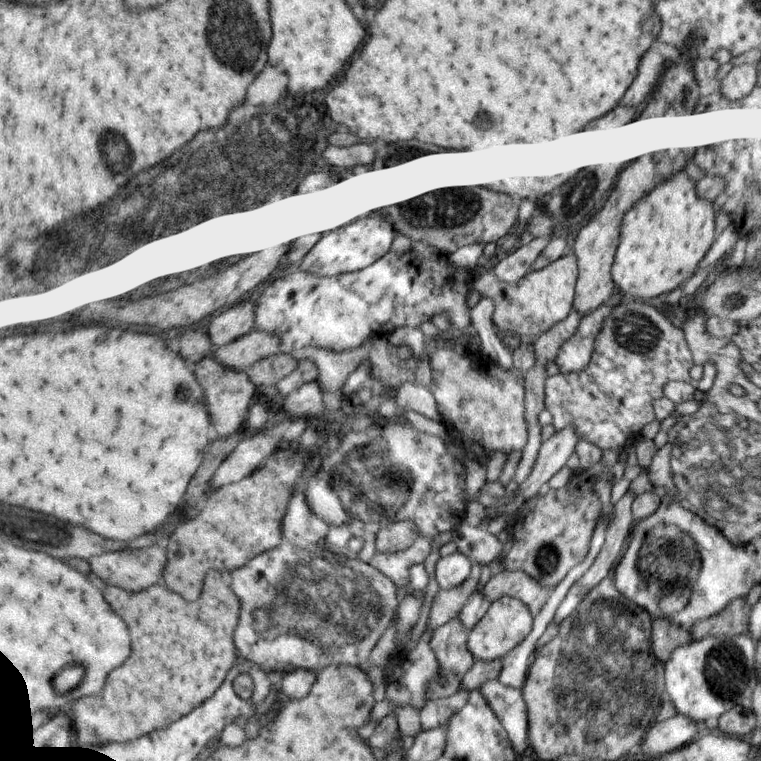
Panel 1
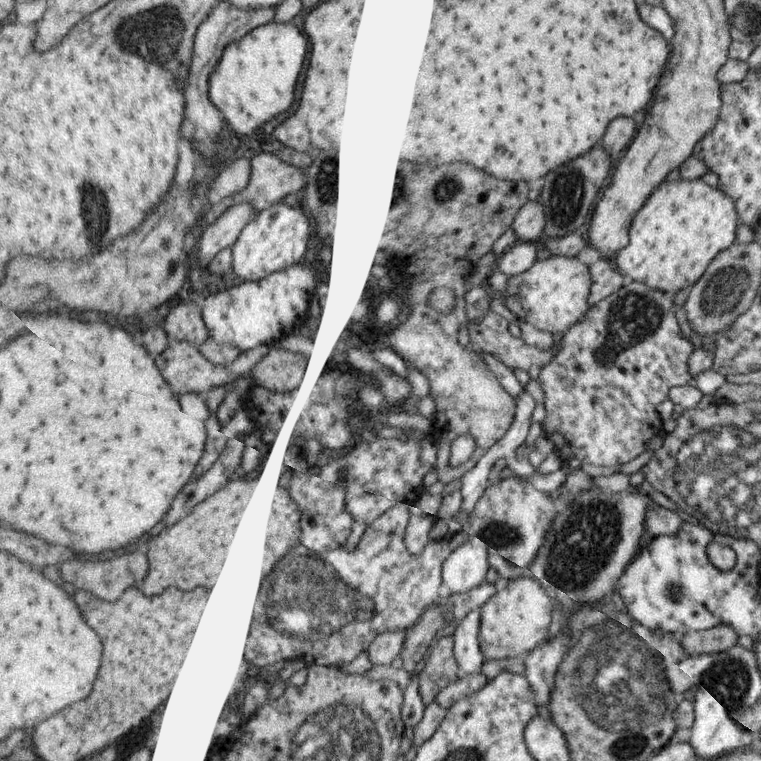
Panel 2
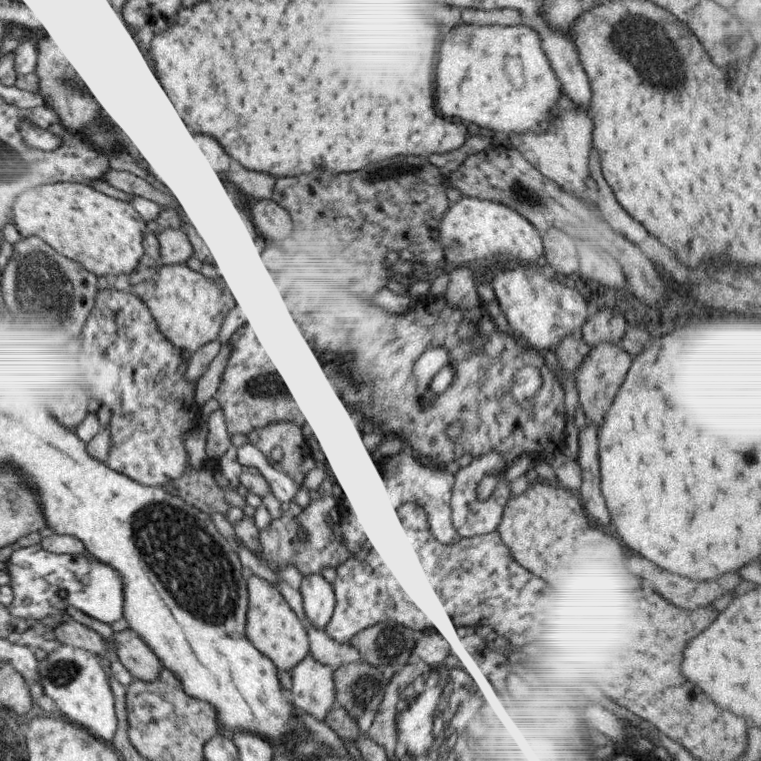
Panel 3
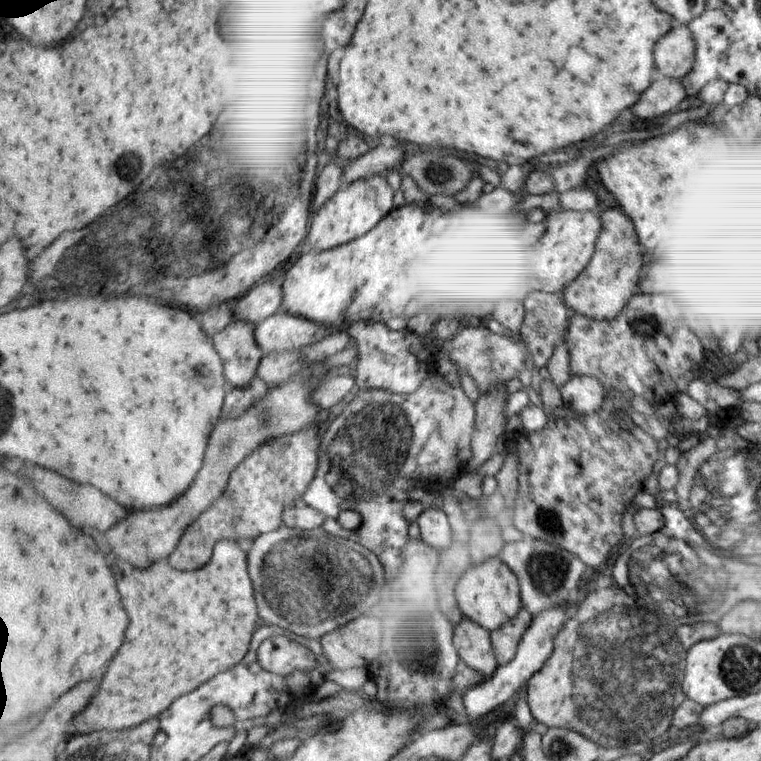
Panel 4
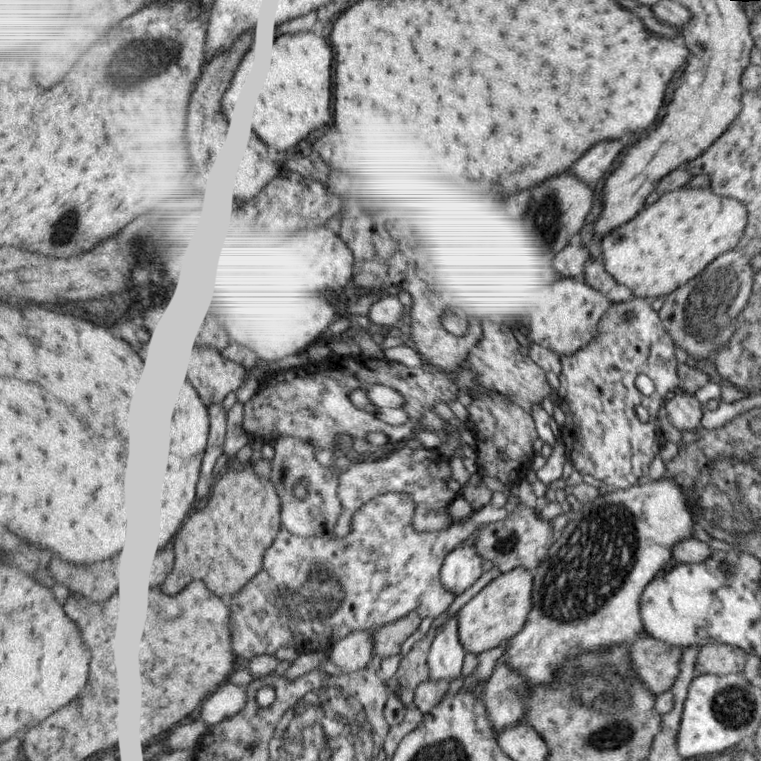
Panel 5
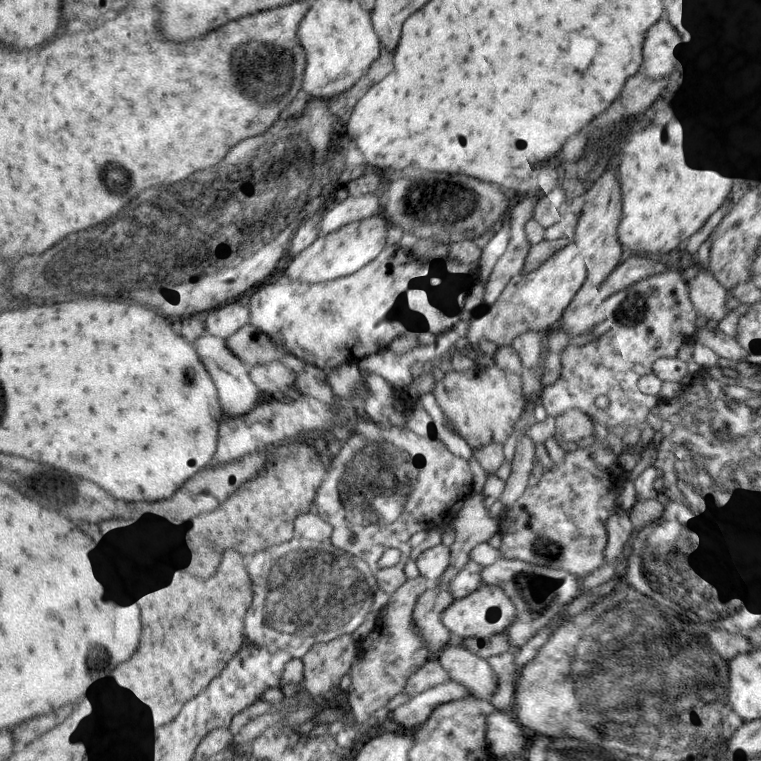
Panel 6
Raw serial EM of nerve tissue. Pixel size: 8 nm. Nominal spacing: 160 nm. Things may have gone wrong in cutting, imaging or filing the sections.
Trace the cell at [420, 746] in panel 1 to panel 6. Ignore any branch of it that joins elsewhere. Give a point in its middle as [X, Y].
[415, 713]

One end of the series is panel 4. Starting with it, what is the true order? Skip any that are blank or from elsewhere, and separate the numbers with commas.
4, 6, 1, 2, 5, 3

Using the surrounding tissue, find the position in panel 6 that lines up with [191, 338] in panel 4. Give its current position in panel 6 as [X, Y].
[186, 338]

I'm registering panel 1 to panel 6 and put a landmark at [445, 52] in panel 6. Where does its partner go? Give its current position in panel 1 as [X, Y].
[432, 33]

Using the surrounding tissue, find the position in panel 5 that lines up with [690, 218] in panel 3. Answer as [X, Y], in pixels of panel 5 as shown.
[53, 231]

